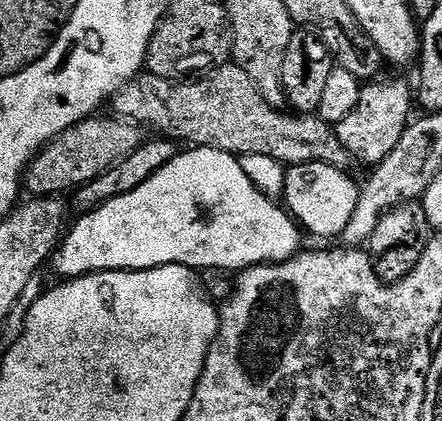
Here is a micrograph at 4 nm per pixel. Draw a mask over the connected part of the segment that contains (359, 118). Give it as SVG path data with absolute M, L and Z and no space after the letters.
M377 80L368 83L360 90L358 107L342 119L342 123L335 125L335 131L342 147L346 147L349 158L365 161L368 167L375 167L383 163L386 155L398 147L398 139L402 139L402 131L410 123L408 112L414 109L414 93L408 90L404 81Z

